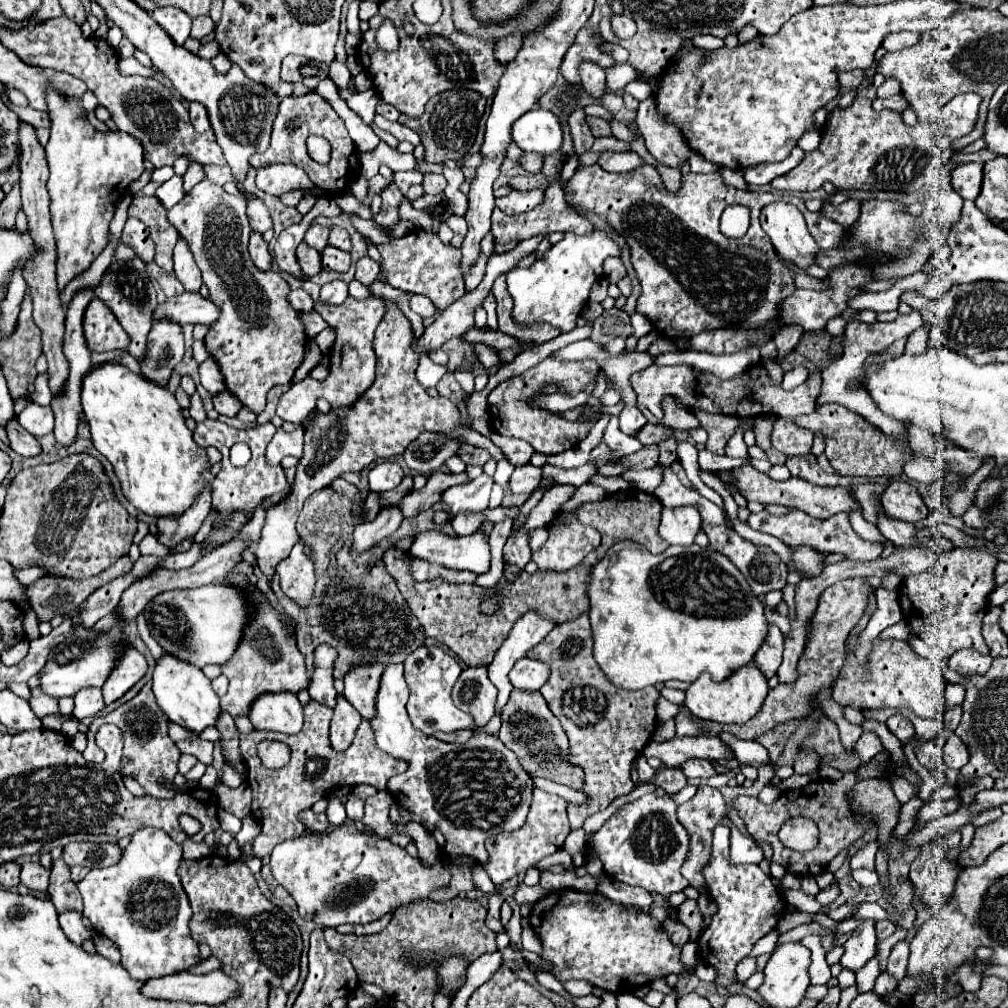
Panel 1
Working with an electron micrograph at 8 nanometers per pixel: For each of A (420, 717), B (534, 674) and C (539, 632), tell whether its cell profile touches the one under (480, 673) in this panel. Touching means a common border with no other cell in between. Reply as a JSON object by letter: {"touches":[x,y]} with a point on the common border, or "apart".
{"A":{"touches":[457,706]},"B":"apart","C":{"touches":[494,687]}}

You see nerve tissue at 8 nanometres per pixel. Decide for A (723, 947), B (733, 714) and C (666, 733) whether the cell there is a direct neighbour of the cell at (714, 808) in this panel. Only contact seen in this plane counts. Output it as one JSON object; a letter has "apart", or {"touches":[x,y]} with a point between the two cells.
{"A":{"touches":[708,857]},"B":"apart","C":"apart"}

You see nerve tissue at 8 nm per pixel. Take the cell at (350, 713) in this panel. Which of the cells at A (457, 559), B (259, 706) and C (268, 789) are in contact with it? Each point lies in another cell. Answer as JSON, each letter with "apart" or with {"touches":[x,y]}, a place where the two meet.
{"A":"apart","B":"apart","C":{"touches":[329,734]}}

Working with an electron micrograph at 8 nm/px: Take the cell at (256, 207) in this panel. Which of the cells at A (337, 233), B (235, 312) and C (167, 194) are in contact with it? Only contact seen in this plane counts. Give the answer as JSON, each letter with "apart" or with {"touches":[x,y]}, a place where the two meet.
{"A":"apart","B":{"touches":[247,215]},"C":"apart"}

